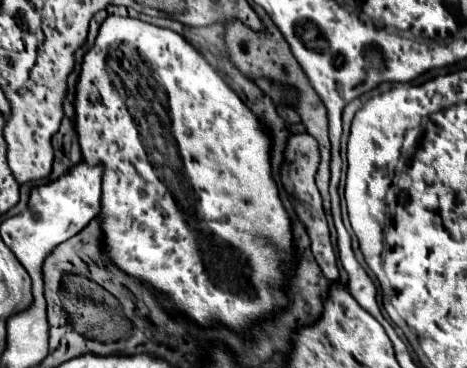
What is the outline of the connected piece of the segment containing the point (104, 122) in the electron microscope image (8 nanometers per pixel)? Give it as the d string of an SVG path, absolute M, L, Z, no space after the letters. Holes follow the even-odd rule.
M107 16L99 28L95 46L85 54L81 76L77 82L75 98L75 124L81 140L83 160L89 164L103 164L103 198L101 198L101 218L103 218L103 246L117 266L129 276L143 280L145 284L167 294L163 298L165 306L177 306L191 320L201 326L211 326L213 322L223 322L237 332L243 332L253 322L271 316L277 306L285 306L285 296L281 292L283 272L281 260L291 258L291 220L284 208L275 181L271 178L269 164L269 136L261 128L255 114L241 102L241 98L221 80L221 76L209 66L209 62L177 32L169 28L159 28L137 18ZM93 90L99 92L99 102L91 98Z

